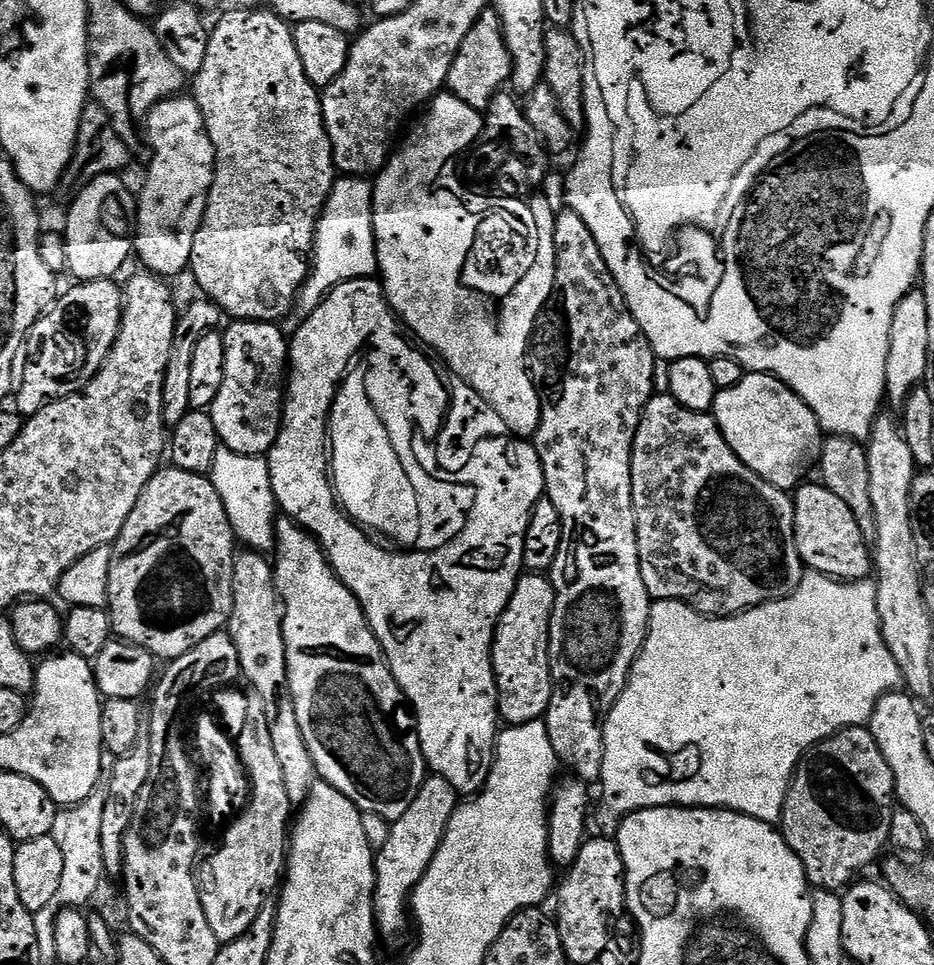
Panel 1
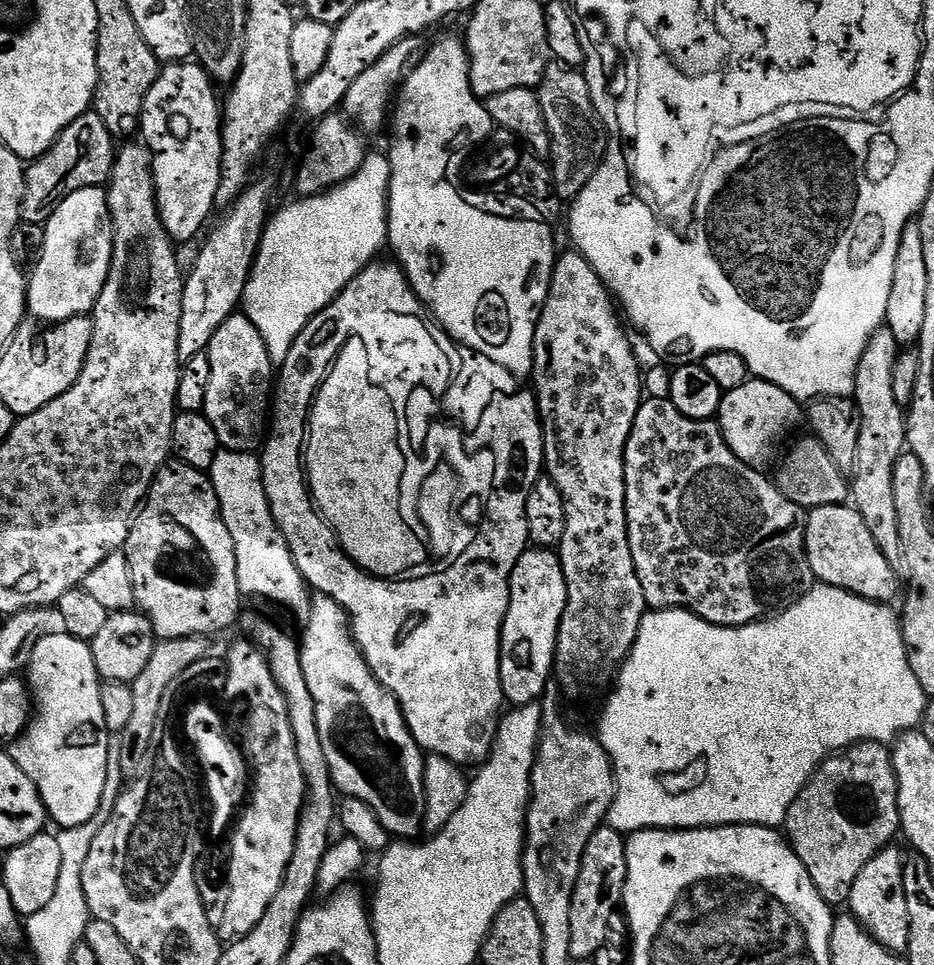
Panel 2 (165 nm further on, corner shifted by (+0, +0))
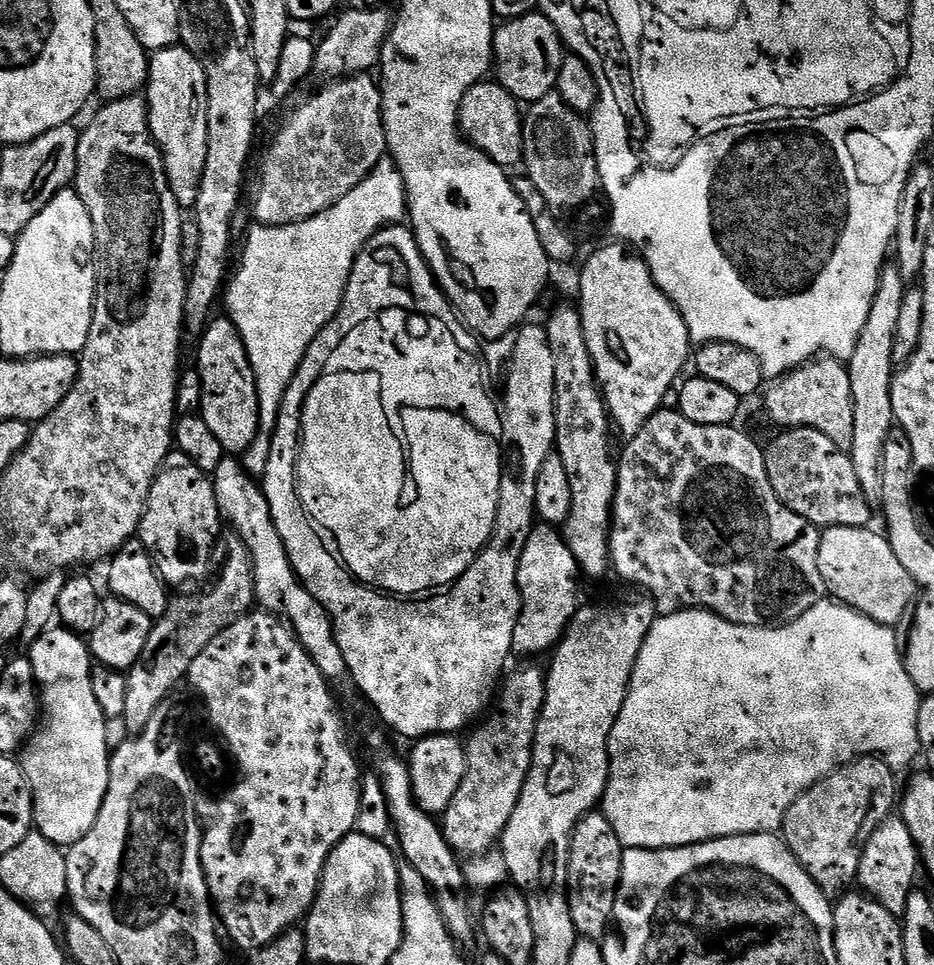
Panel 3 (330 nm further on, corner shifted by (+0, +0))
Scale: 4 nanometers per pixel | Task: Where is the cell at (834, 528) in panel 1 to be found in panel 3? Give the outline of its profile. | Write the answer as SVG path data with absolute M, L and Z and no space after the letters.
M850 526L823 529L820 533L818 570L824 579L825 589L839 603L847 604L874 622L896 626L907 612L909 615L917 599L918 589L906 566L898 562L898 554L894 554L887 535L880 533L879 536L872 531L871 527Z

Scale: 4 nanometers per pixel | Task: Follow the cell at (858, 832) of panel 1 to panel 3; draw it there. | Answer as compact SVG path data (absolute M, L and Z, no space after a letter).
M861 756L851 760L849 764L843 764L835 772L831 772L807 792L802 793L790 806L790 810L784 816L782 839L821 892L840 894L851 889L848 888L851 884L857 883L858 866L870 834L874 834L878 825L893 815L895 808L892 807L895 804L897 807L896 776L894 769L879 756Z

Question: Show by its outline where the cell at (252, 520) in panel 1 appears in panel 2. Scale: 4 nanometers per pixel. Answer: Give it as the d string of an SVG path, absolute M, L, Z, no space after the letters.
M221 449L209 468L209 476L214 486L214 494L218 494L220 513L226 522L226 530L230 530L230 538L234 538L234 558L238 570L238 586L245 597L257 596L260 600L269 600L277 604L284 612L289 612L299 622L307 621L312 609L312 597L308 583L302 578L294 558L290 554L290 546L276 525L274 514L270 510L270 502L264 489L263 463L250 452L230 451Z

